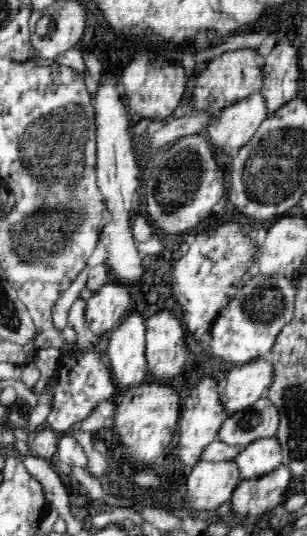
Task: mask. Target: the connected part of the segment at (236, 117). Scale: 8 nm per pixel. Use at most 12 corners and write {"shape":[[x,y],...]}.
{"shape":[[262,92],[226,108],[207,127],[210,144],[236,149],[268,114]]}

